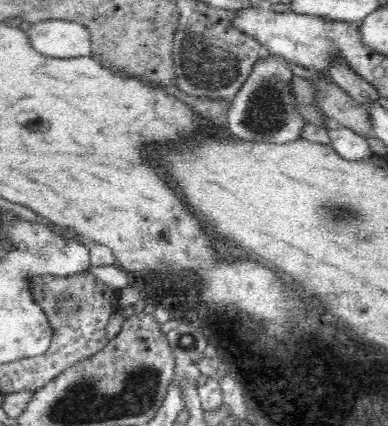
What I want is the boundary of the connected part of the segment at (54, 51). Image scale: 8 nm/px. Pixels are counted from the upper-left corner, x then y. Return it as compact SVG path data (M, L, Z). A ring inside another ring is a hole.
M46 19L24 25L28 42L36 52L58 59L91 56L90 32L80 23Z

